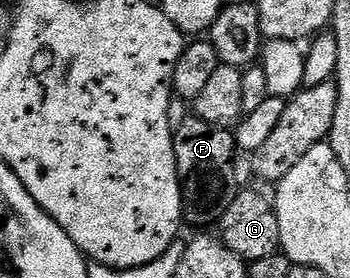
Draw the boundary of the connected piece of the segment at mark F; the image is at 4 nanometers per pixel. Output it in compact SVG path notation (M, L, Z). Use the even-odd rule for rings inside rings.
M191 114L186 118L188 120L178 121L177 127L174 129L173 135L175 138L175 157L177 158L177 174L179 175L179 184L183 187L183 215L186 223L191 224L211 224L222 221L223 217L227 215L227 211L235 205L237 194L241 191L241 184L239 184L239 172L235 169L235 154L237 155L236 147L236 133L234 131L220 128L218 124L210 124L201 119L200 116Z

